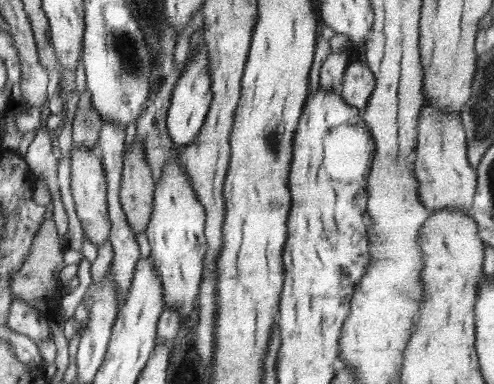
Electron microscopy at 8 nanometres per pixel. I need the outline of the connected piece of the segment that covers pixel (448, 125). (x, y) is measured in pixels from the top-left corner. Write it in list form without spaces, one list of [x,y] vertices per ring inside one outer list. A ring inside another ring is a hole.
[[[424,95],[416,130],[418,137],[414,172],[419,183],[419,200],[429,210],[454,208],[464,214],[471,214],[477,172],[467,159],[467,139],[461,116],[458,116],[458,112],[446,112],[434,106],[430,98]]]

